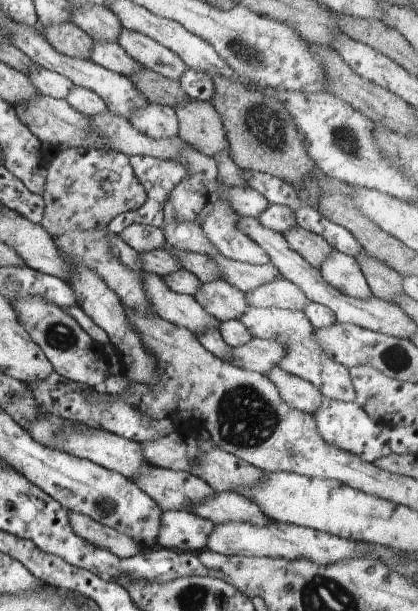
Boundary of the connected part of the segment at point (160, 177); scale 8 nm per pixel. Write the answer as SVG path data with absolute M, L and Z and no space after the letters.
M131 156L128 161L132 168L135 178L143 187L146 194L146 201L142 207L137 210L132 210L118 217L115 217L106 228L109 233L119 235L124 228L132 224L153 225L157 228L164 227L164 206L168 201L168 196L175 190L175 187L184 179L189 177L188 170L183 163L176 160L161 160L160 158L153 158L152 156Z

